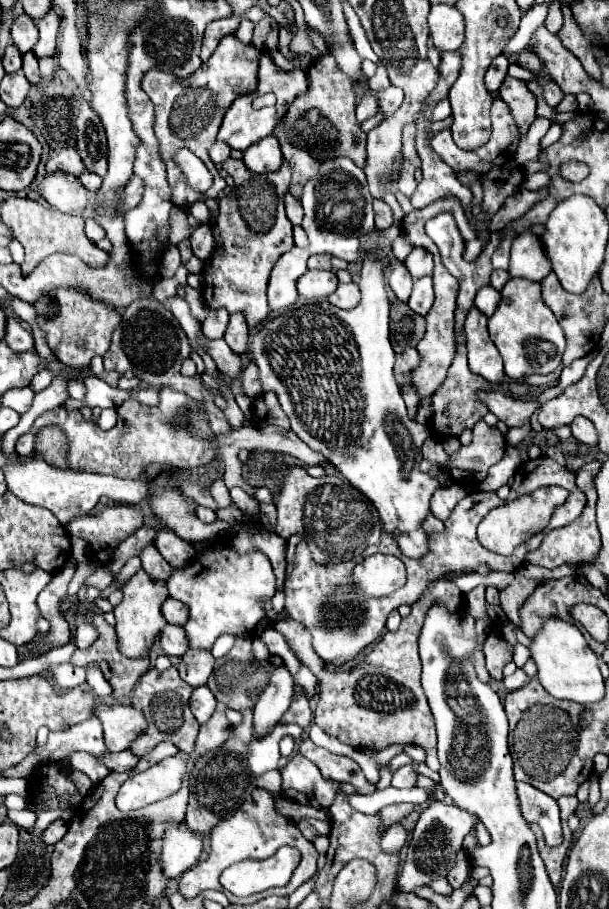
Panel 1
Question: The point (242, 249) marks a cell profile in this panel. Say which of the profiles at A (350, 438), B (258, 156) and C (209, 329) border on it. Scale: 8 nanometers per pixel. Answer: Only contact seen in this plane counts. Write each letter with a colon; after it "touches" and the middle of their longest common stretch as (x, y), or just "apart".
A: touches (259, 325)
B: touches (262, 172)
C: touches (220, 308)

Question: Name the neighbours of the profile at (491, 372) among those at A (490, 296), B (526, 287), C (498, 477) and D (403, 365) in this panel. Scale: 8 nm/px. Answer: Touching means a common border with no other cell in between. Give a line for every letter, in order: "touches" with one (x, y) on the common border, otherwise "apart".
A: touches (481, 311)
B: touches (495, 346)
C: apart
D: apart

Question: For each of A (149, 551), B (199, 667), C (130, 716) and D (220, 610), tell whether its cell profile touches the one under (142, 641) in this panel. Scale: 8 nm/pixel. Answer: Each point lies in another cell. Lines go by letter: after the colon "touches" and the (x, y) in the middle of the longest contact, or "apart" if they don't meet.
A: touches (152, 576)
B: apart
C: apart
D: touches (166, 588)

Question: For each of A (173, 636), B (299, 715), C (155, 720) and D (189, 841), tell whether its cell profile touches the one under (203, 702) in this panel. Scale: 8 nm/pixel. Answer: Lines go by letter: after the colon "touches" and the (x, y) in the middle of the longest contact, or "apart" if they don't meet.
A: apart
B: apart
C: touches (191, 709)
D: apart

